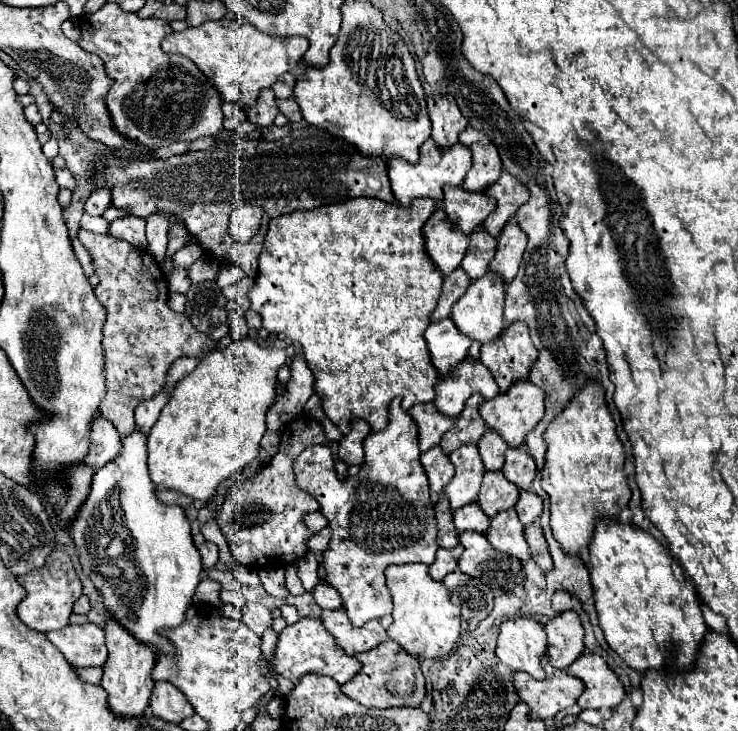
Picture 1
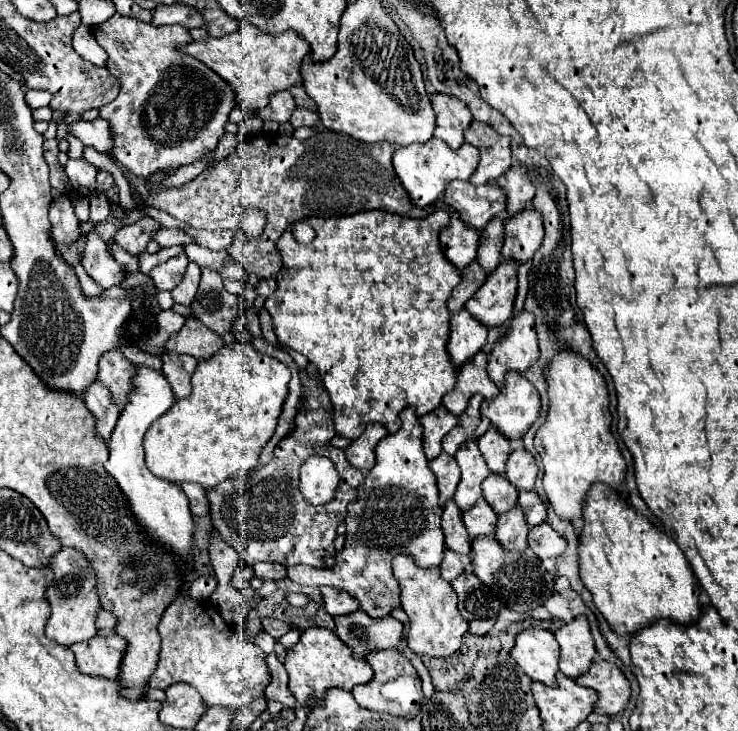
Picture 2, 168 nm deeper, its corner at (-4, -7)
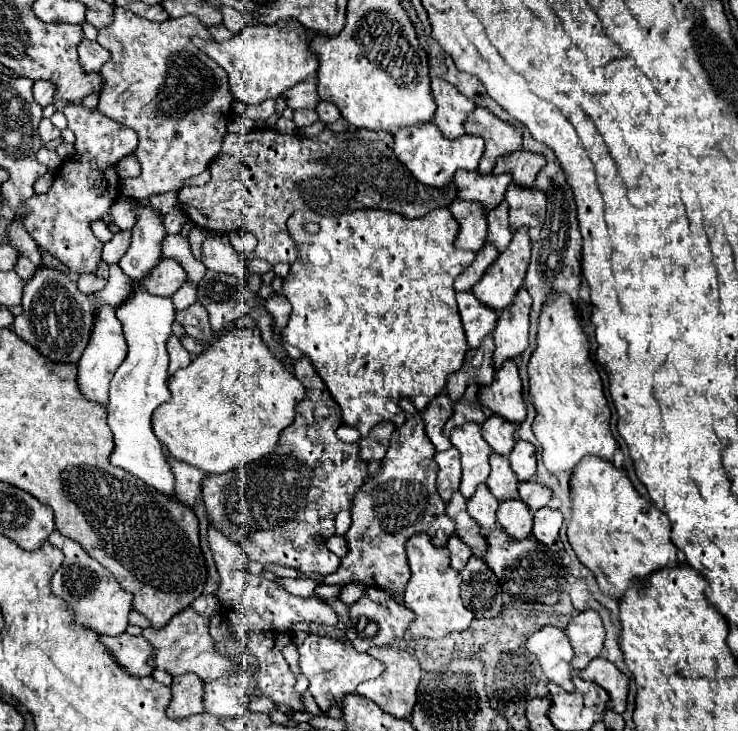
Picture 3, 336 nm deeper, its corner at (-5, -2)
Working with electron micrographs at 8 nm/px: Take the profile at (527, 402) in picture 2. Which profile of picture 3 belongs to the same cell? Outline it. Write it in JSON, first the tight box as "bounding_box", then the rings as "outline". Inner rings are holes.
{"bounding_box":[478,360,526,424],"outline":[[[506,360],[506,364],[496,370],[494,382],[480,386],[478,398],[494,414],[520,424],[526,418],[526,404],[522,400],[522,380],[518,376],[516,362]]]}

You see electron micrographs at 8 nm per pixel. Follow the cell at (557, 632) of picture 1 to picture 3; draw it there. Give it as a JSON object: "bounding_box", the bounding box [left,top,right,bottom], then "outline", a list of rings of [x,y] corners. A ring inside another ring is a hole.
{"bounding_box":[566,610,604,668],"outline":[[[586,610],[572,616],[566,636],[574,646],[574,668],[586,668],[588,662],[598,658],[604,648],[604,626],[598,612]]]}

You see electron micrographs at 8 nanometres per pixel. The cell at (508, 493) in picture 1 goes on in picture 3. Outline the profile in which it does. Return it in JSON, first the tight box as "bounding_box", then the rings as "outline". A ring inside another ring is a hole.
{"bounding_box":[486,454,518,500],"outline":[[[492,454],[490,456],[490,466],[492,466],[492,472],[486,480],[490,492],[500,500],[510,500],[510,498],[518,498],[518,492],[516,492],[516,486],[518,486],[518,478],[514,476],[512,468],[510,468],[510,462],[508,458],[504,456],[498,456],[498,454]]]}

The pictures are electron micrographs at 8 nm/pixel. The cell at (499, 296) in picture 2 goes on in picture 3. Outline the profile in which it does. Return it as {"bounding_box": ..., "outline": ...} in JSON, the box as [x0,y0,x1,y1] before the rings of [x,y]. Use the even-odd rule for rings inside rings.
{"bounding_box":[472,228,530,312],"outline":[[[520,228],[514,232],[510,246],[500,252],[496,262],[486,270],[482,280],[472,288],[472,292],[484,300],[486,306],[500,312],[512,304],[518,288],[524,282],[528,264],[530,264],[530,236],[528,228]]]}

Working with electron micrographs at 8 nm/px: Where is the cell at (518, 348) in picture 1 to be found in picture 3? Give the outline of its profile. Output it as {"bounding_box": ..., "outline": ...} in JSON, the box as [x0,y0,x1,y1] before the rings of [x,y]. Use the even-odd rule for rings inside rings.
{"bounding_box":[494,288,532,368],"outline":[[[520,288],[514,302],[498,314],[494,328],[494,366],[500,368],[506,360],[518,358],[528,348],[528,314],[532,298],[526,288]]]}

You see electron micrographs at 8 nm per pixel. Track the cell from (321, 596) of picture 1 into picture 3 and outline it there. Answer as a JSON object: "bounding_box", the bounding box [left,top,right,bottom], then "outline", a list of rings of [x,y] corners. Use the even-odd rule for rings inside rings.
{"bounding_box":[340,582,368,606],"outline":[[[352,582],[352,584],[346,584],[346,586],[342,588],[342,592],[340,592],[340,600],[350,606],[350,604],[354,604],[354,602],[366,592],[366,588],[368,588],[366,584],[358,584],[358,582],[356,582],[356,584],[354,584],[354,582]]]}

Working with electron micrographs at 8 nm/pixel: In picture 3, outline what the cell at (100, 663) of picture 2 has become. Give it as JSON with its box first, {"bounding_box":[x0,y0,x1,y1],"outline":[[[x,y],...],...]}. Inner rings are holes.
{"bounding_box":[102,636,154,676],"outline":[[[102,636],[102,644],[110,648],[112,656],[134,676],[150,676],[154,666],[150,664],[150,658],[154,654],[154,648],[150,648],[148,640],[144,636]]]}

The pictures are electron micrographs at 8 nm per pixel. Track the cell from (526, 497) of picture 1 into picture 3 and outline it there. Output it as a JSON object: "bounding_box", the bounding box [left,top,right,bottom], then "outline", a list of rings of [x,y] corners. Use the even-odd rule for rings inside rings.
{"bounding_box":[518,480,552,512],"outline":[[[526,480],[526,482],[520,482],[518,484],[518,494],[520,494],[520,500],[524,504],[530,506],[532,512],[540,510],[542,506],[548,506],[550,498],[552,498],[552,490],[536,480]]]}

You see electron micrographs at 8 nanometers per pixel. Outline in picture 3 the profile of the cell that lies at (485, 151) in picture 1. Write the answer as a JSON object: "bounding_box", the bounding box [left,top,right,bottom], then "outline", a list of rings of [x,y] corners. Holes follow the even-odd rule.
{"bounding_box":[464,108,522,174],"outline":[[[476,108],[468,116],[464,130],[468,134],[482,136],[486,142],[486,150],[478,166],[478,172],[482,174],[490,174],[494,170],[496,158],[522,148],[522,130],[496,118],[488,108]]]}

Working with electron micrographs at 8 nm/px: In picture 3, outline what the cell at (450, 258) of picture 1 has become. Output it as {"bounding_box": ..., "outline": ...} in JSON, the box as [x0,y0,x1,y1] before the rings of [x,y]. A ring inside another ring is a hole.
{"bounding_box":[448,200,488,252],"outline":[[[454,200],[454,204],[450,204],[448,210],[460,224],[460,234],[456,238],[456,246],[464,248],[464,250],[478,252],[484,246],[486,234],[488,234],[484,206],[478,202]]]}

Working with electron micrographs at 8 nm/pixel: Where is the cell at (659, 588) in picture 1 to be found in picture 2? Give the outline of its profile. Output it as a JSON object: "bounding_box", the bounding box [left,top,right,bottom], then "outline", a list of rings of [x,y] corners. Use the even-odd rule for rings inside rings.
{"bounding_box":[579,483,699,641],"outline":[[[601,483],[587,493],[583,521],[585,527],[579,539],[581,581],[591,591],[593,603],[613,633],[629,641],[637,631],[659,619],[671,619],[677,625],[691,625],[699,619],[699,583],[685,555],[665,531],[653,527],[617,491]]]}

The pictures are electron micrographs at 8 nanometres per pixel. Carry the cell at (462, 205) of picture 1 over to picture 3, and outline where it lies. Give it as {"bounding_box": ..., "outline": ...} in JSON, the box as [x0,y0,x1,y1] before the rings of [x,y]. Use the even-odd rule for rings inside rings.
{"bounding_box":[454,170,512,210],"outline":[[[458,170],[454,176],[454,184],[458,188],[460,200],[478,200],[484,208],[492,210],[504,200],[504,192],[512,182],[510,174],[478,174],[468,170]]]}

